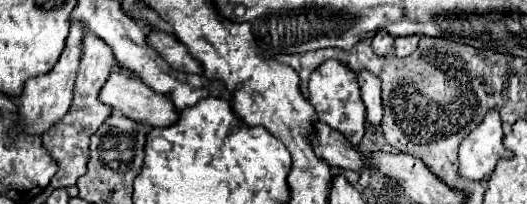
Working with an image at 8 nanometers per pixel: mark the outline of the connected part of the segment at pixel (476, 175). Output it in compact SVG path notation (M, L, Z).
M489 110L483 122L459 146L459 172L469 180L485 180L503 156L511 152L503 146L503 126L499 110Z

